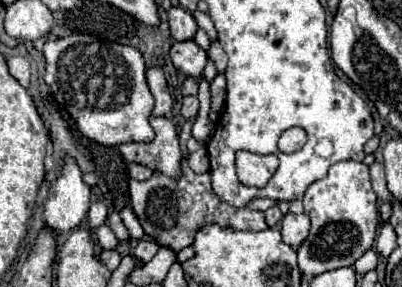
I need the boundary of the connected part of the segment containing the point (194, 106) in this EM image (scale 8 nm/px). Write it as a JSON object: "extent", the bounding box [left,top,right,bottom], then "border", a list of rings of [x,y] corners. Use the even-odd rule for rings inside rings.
{"extent":[182,96,198,120],"border":[[[186,96],[182,102],[182,116],[186,120],[194,118],[198,114],[198,96]]]}

